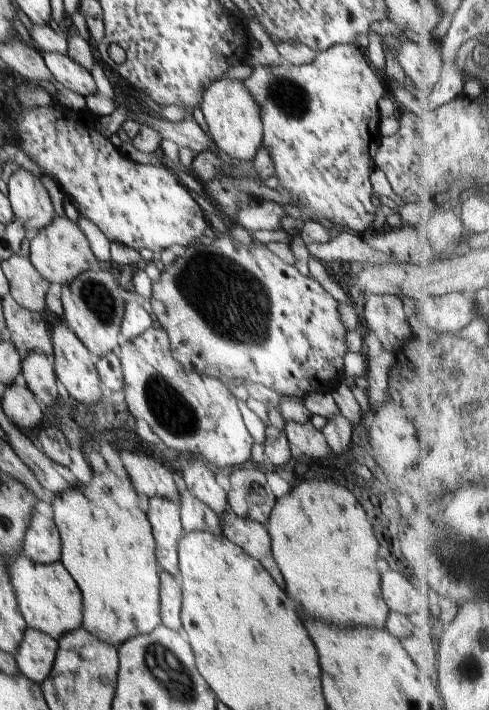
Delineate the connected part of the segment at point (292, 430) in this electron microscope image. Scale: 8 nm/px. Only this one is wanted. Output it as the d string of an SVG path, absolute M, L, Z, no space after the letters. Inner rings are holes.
M285 422L285 434L289 446L295 453L302 453L304 456L313 458L324 458L331 453L331 448L326 442L325 434L314 427L312 422Z

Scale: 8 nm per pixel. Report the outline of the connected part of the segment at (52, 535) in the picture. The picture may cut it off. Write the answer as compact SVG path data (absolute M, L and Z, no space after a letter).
M34 511L24 534L23 553L28 560L50 565L61 560L61 538L52 518Z

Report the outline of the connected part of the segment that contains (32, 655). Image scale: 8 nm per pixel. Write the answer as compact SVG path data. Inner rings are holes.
M27 627L13 657L18 670L38 684L48 678L58 651L58 641L41 630Z

